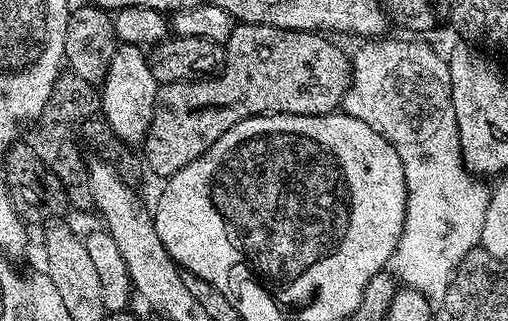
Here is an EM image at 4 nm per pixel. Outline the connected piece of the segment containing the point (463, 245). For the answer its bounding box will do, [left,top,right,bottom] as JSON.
[343,38,490,302]

